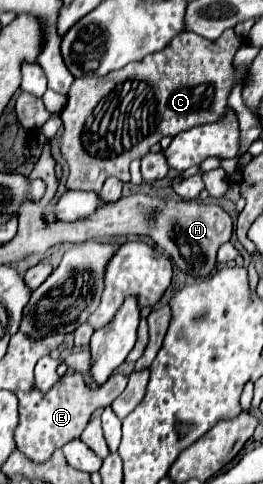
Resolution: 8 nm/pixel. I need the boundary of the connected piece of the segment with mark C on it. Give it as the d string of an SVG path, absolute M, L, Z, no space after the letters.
M226 30L226 34L222 34L218 40L206 40L194 32L184 32L174 38L166 50L154 52L140 62L130 62L114 74L74 80L68 92L68 104L60 114L64 122L62 154L70 166L68 188L98 192L102 190L102 184L108 176L116 176L122 182L128 182L130 162L142 158L150 146L160 142L162 136L176 136L178 132L192 126L218 120L228 106L226 96L232 82L236 80L232 58L240 44L242 40L234 34L234 30Z

